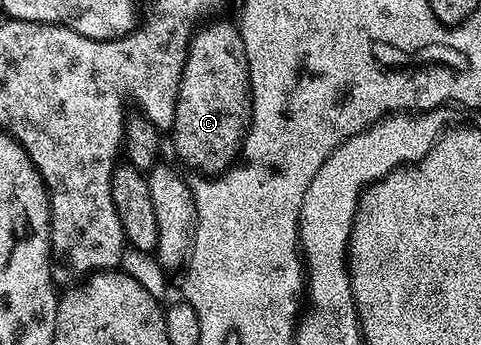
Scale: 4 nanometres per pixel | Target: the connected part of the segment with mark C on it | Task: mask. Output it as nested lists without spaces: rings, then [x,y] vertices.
[[[204,24],[192,35],[188,44],[188,59],[184,75],[176,93],[174,124],[170,131],[176,154],[188,166],[205,170],[205,175],[219,176],[237,161],[241,153],[244,136],[248,133],[252,112],[252,89],[248,87],[248,65],[242,36],[235,25],[208,26]]]

